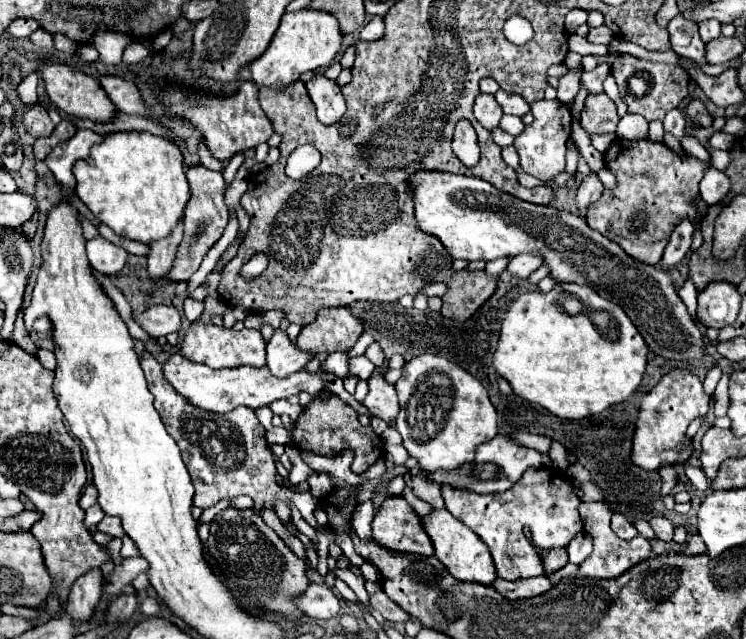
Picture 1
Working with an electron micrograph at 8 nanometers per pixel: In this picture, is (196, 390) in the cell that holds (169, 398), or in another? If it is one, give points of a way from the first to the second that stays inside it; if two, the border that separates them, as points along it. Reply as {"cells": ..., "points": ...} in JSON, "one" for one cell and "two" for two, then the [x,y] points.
{"cells":"two","points":[[164,371],[165,379],[171,383],[175,391],[186,397],[189,403],[192,403],[195,407],[200,407],[202,410],[214,412]]}

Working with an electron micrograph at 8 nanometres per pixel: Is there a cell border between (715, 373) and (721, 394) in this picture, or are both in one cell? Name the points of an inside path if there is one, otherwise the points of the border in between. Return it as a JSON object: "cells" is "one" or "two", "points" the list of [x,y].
{"cells":"two","points":[[713,396],[715,389],[719,384],[720,378],[722,377],[722,374]]}

